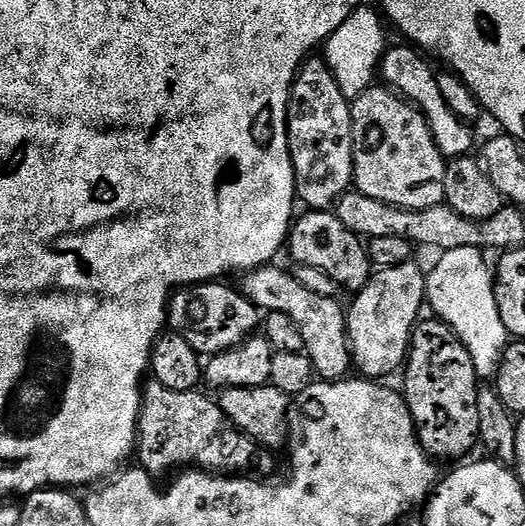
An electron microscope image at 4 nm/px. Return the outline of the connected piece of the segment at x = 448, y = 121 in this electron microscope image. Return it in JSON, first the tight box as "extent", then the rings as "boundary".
{"extent":[378,44,473,159],"boundary":[[[393,44],[385,49],[384,57],[380,61],[380,68],[378,70],[383,84],[391,87],[401,97],[411,101],[413,105],[423,110],[425,117],[428,118],[428,126],[445,158],[455,159],[471,154],[473,152],[472,133],[468,130],[471,129],[469,122],[459,117],[446,103],[446,99],[442,97],[442,91],[438,89],[434,69],[431,69],[424,62],[425,54],[411,44],[403,44]]]}

